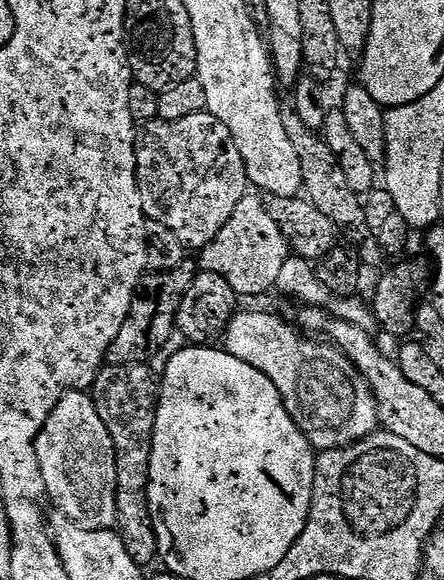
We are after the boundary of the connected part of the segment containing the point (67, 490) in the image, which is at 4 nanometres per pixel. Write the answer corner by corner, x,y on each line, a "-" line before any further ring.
67,391
54,404
44,429
40,429
36,441
36,461
40,465
40,477
44,477
45,498
51,499
58,508
57,514
64,515
76,525
89,531
109,531
117,528
116,513
116,449
108,433
108,425
100,421
93,398
86,391

